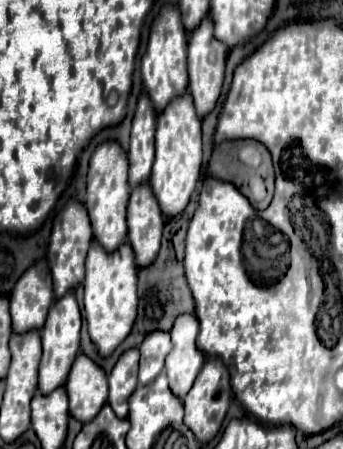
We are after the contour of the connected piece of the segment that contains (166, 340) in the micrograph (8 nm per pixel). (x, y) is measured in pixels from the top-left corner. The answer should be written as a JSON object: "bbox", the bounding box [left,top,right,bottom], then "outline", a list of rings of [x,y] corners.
{"bbox":[138,331,170,385],"outline":[[[152,331],[140,345],[140,373],[138,381],[148,385],[164,369],[164,357],[170,353],[170,333]]]}

